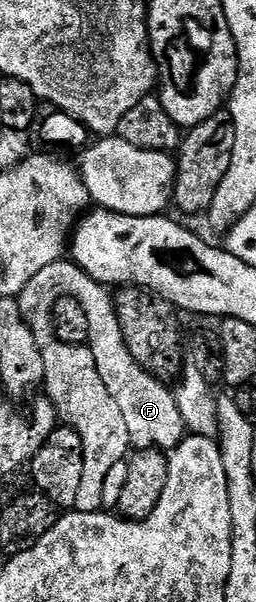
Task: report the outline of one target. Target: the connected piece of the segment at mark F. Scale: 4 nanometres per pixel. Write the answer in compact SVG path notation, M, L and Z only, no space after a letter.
M76 274L60 276L63 295L75 297L75 301L79 301L79 305L83 305L83 310L87 312L88 346L93 348L95 369L99 369L99 377L103 377L107 393L111 393L111 397L115 397L119 404L119 410L127 424L130 444L137 449L172 449L179 446L181 440L186 438L187 430L176 394L170 389L168 391L165 388L168 386L162 380L131 355L131 349L127 347L123 329L119 325L114 292L106 284L95 282L90 275Z

